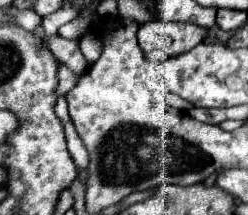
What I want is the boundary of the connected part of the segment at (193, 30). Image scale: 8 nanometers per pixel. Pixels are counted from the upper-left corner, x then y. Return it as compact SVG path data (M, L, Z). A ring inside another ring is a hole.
M164 20L140 24L138 28L138 44L150 64L158 64L166 58L192 50L204 40L204 36L206 30L202 30L200 26Z

